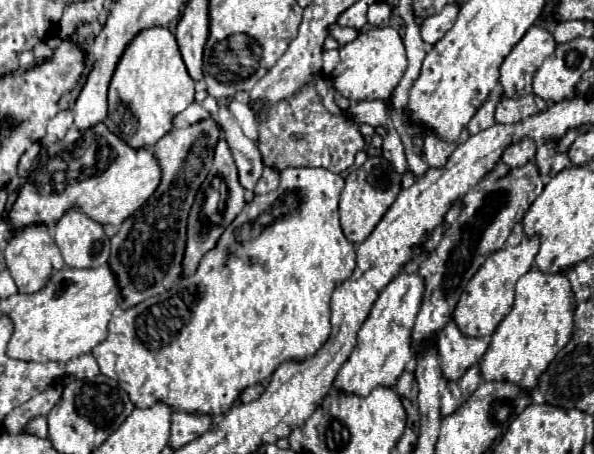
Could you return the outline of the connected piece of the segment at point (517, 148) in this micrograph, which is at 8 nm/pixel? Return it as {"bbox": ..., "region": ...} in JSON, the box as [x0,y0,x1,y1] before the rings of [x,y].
{"bbox":[501,139,536,168],"region":[[[524,139],[517,144],[510,145],[502,154],[501,160],[509,166],[516,168],[524,166],[535,155],[536,143],[531,139]]]}

